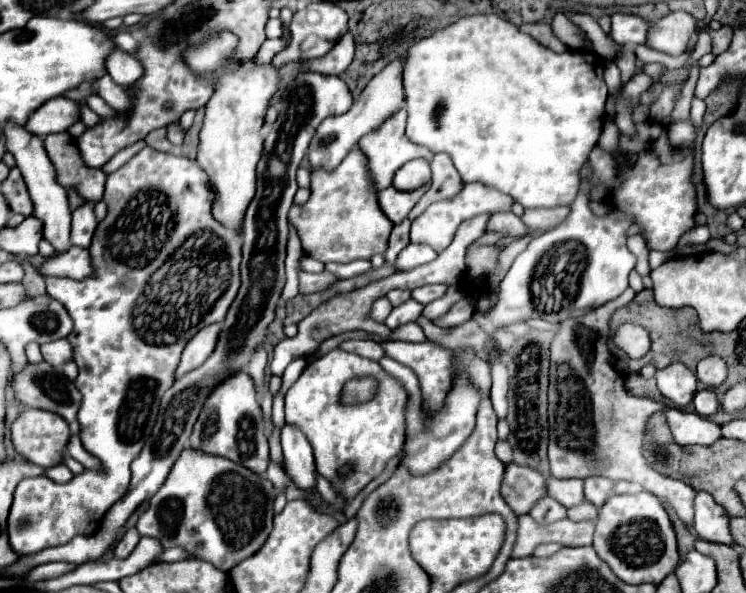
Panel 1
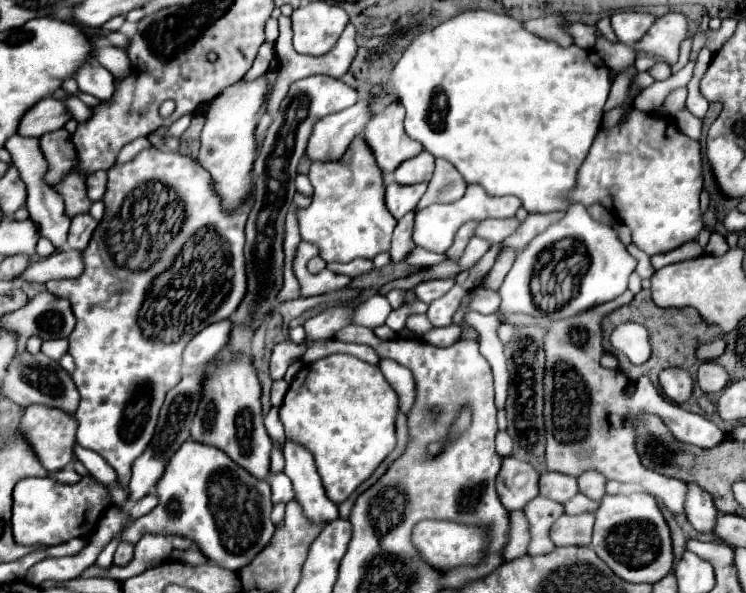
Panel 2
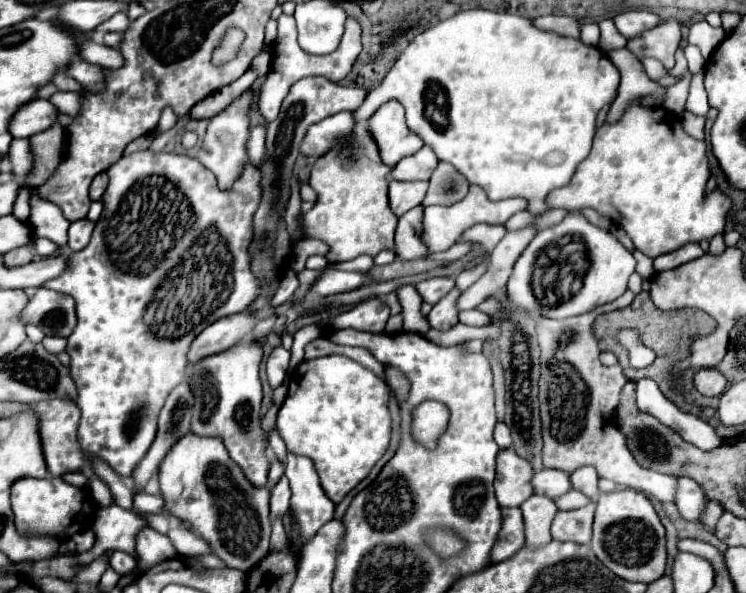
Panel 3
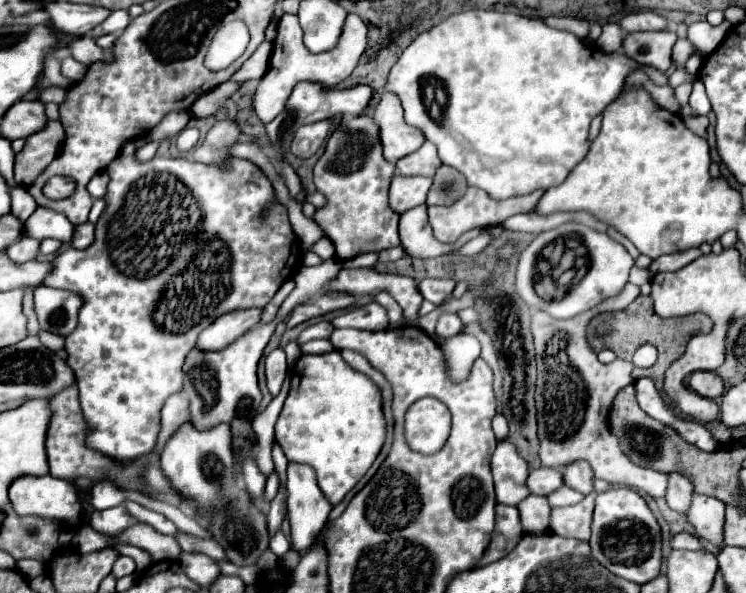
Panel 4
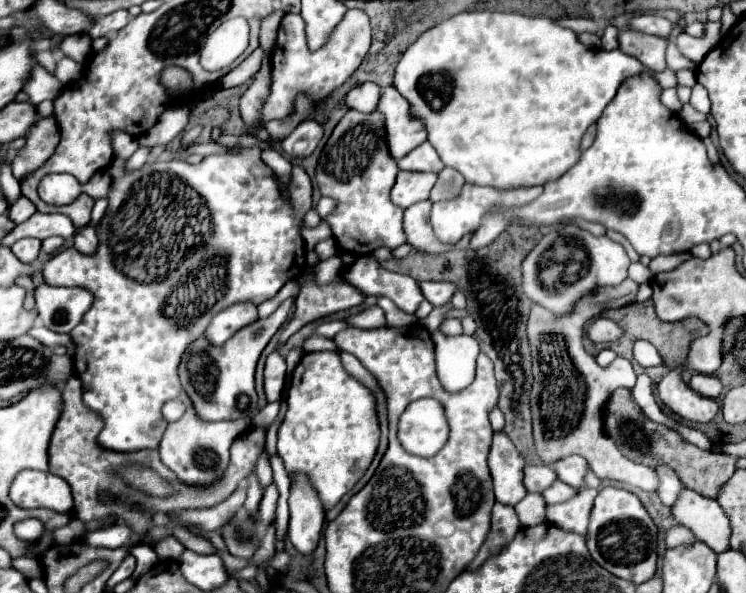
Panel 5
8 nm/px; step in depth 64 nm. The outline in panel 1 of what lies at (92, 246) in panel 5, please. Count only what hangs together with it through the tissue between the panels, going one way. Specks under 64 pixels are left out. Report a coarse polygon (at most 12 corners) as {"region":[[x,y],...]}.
{"region":[[94,202],[72,212],[72,244],[88,248],[98,222]]}

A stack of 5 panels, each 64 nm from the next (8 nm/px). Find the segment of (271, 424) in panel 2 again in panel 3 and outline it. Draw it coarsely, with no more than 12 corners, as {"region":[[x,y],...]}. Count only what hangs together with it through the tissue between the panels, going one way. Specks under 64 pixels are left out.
{"region":[[276,428],[270,430],[270,442],[274,456],[286,460],[286,444]]}

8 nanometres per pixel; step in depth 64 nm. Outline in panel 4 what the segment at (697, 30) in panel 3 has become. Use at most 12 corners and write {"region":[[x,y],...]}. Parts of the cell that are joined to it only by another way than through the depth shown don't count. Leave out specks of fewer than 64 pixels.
{"region":[[730,22],[688,26],[688,40],[708,56],[726,38]]}

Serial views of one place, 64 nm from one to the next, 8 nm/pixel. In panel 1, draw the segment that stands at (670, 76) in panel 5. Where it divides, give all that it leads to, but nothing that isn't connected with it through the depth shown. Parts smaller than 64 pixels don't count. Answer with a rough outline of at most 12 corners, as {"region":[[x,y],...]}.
{"region":[[496,14],[410,46],[406,136],[572,204],[608,90]]}

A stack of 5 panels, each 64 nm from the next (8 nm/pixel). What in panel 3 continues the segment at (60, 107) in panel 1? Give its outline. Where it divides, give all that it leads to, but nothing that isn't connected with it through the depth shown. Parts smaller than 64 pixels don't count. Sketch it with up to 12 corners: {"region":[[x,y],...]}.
{"region":[[48,100],[22,106],[12,122],[14,138],[30,138],[58,120]]}

